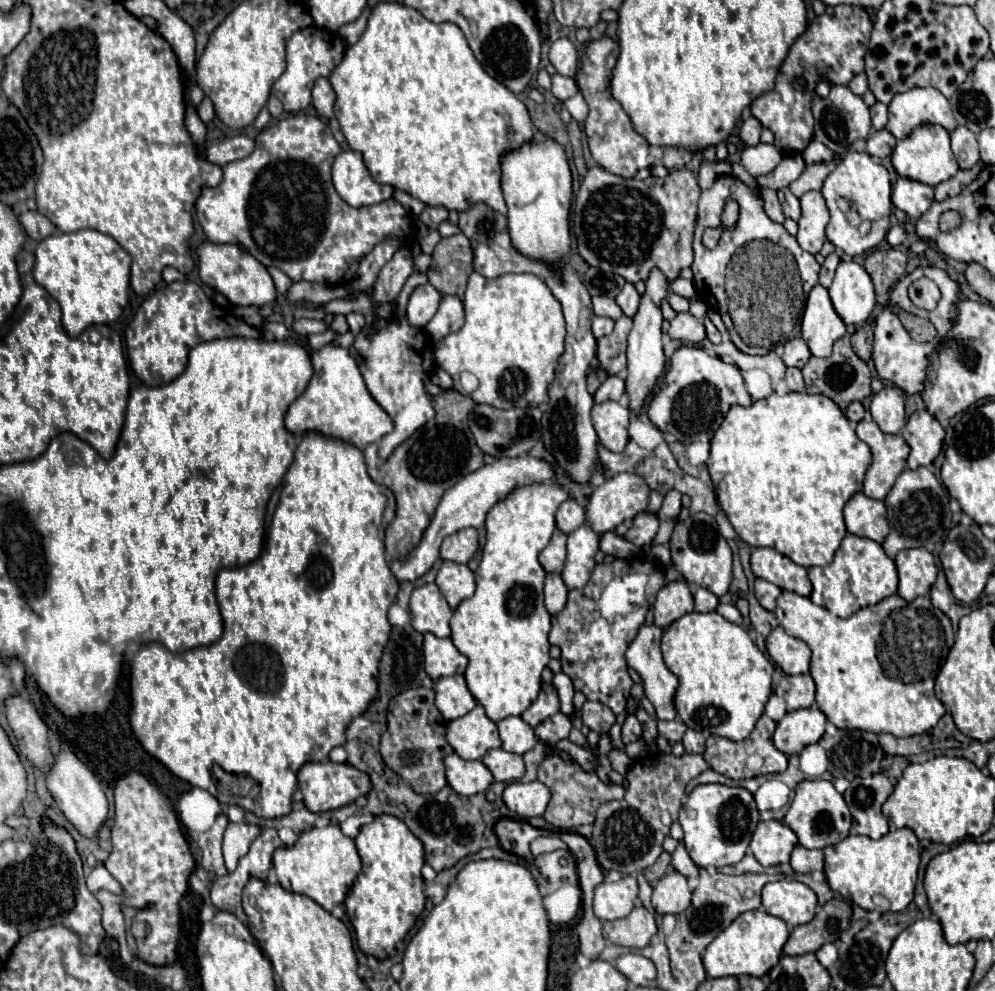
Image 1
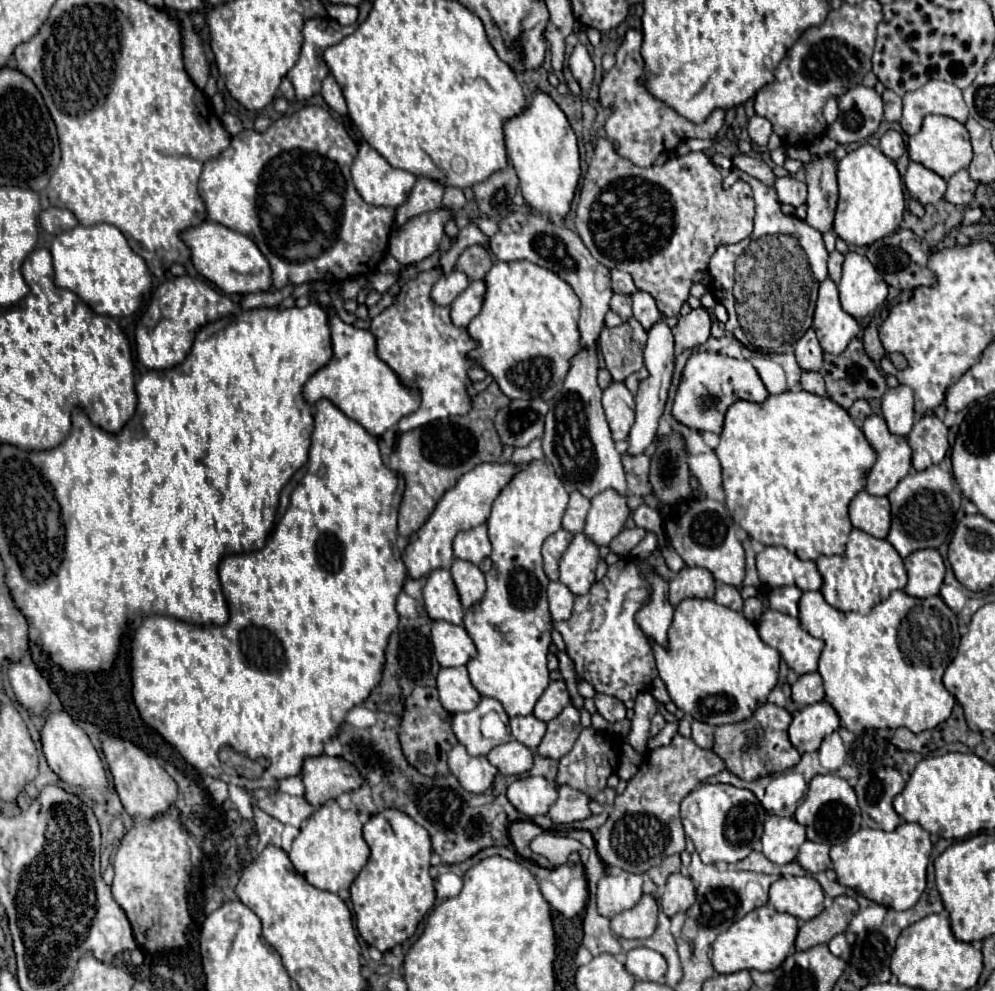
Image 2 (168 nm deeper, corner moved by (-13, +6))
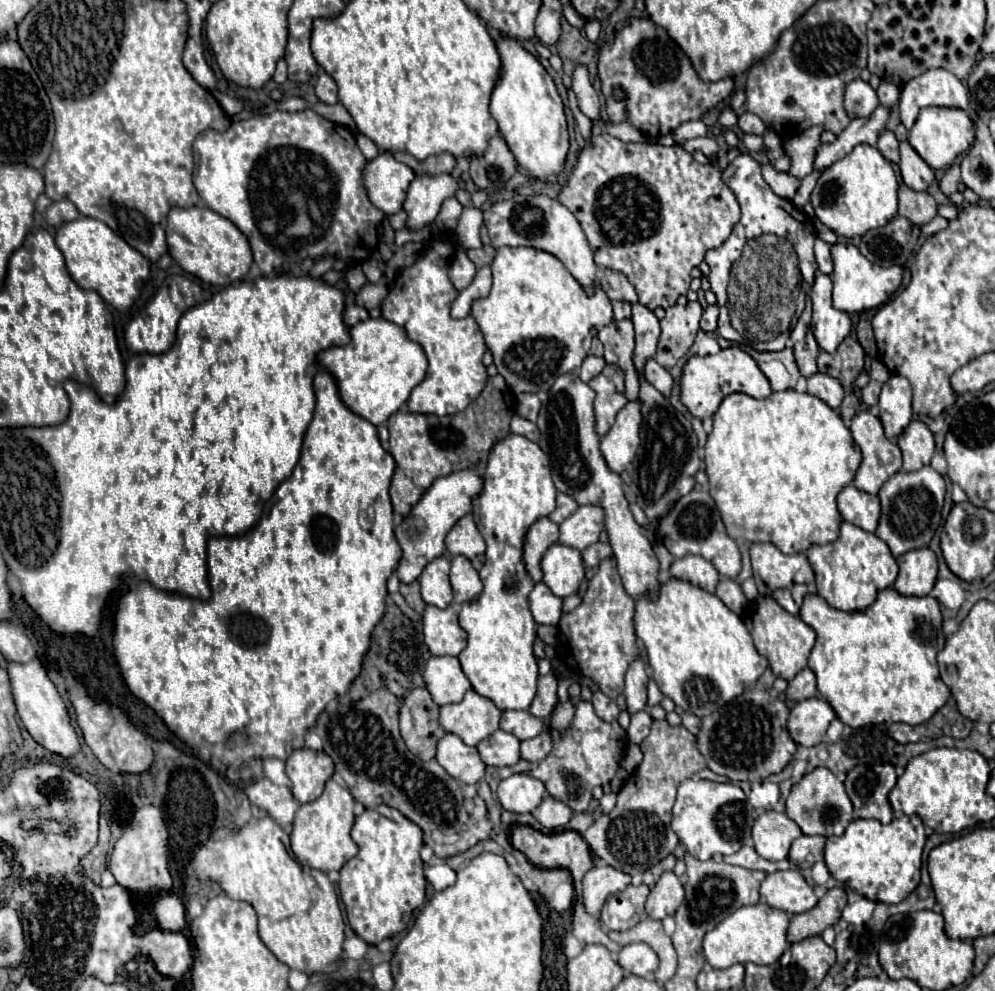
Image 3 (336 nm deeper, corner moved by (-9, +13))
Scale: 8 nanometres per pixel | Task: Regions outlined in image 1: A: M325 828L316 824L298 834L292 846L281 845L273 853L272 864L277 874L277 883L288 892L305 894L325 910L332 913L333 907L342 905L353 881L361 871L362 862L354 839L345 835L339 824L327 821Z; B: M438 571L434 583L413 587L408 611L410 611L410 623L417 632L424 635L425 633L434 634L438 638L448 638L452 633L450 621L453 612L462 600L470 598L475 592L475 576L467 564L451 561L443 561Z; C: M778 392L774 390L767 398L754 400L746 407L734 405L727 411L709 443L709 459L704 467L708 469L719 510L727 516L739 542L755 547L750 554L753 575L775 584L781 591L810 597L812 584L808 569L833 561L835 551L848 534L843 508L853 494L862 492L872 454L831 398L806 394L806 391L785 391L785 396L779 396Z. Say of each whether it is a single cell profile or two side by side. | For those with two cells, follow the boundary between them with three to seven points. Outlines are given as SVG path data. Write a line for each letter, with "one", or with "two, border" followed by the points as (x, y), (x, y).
A: one
B: two, border (434, 583), (446, 602), (454, 610)
C: two, border (755, 547), (772, 547), (807, 569)

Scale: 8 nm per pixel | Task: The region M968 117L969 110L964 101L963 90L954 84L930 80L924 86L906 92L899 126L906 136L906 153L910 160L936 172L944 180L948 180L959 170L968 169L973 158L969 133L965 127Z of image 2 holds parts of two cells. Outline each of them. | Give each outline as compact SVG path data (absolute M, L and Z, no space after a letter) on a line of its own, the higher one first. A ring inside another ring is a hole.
M930 80L916 90L906 92L903 97L903 114L899 121L901 131L904 136L909 137L919 132L924 121L924 117L933 115L949 116L957 122L965 124L969 117L969 110L963 97L963 90L954 84L942 80Z
M929 114L929 116L924 117L919 132L906 137L906 145L906 153L910 156L911 161L918 162L928 170L936 172L944 180L948 180L959 170L968 169L973 158L973 149L965 124L957 122L949 116Z

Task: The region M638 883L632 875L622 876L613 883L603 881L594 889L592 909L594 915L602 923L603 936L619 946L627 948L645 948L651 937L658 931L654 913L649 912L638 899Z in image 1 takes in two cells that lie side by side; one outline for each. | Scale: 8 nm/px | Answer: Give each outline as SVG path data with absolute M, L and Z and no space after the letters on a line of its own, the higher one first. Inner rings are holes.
M632 875L613 883L603 881L594 889L592 909L600 922L626 918L637 904L638 883Z
M637 902L626 918L605 920L602 923L603 936L619 946L645 948L651 937L658 931L654 913L649 912L642 903Z

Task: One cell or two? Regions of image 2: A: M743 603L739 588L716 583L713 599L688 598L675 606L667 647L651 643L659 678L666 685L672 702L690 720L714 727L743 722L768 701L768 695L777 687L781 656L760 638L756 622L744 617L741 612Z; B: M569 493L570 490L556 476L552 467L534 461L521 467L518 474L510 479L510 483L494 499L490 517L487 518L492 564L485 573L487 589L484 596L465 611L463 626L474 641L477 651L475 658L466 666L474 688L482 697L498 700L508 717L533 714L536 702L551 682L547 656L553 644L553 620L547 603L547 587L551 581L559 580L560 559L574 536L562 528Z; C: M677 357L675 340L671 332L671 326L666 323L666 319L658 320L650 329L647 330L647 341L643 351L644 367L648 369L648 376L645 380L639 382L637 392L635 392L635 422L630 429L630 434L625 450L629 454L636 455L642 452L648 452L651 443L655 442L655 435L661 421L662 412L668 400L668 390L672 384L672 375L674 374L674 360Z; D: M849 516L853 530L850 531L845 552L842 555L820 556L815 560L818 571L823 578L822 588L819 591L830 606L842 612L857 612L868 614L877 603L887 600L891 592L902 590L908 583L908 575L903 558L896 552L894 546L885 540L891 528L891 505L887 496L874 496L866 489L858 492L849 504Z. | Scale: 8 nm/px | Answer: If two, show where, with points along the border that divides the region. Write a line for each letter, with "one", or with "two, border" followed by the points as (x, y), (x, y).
A: two, border (713, 598), (717, 603), (740, 612)
B: two, border (561, 528), (552, 533), (543, 542), (541, 547), (543, 569), (551, 580)
C: one
D: two, border (853, 528), (858, 527), (876, 537), (884, 539)

